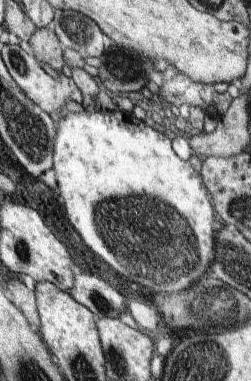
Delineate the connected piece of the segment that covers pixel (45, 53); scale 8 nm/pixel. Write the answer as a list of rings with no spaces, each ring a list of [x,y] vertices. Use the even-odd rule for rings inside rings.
[[[41,27],[29,38],[29,46],[32,55],[42,65],[43,61],[56,71],[61,72],[65,65],[62,56],[61,43],[59,38],[54,34],[51,27]]]

